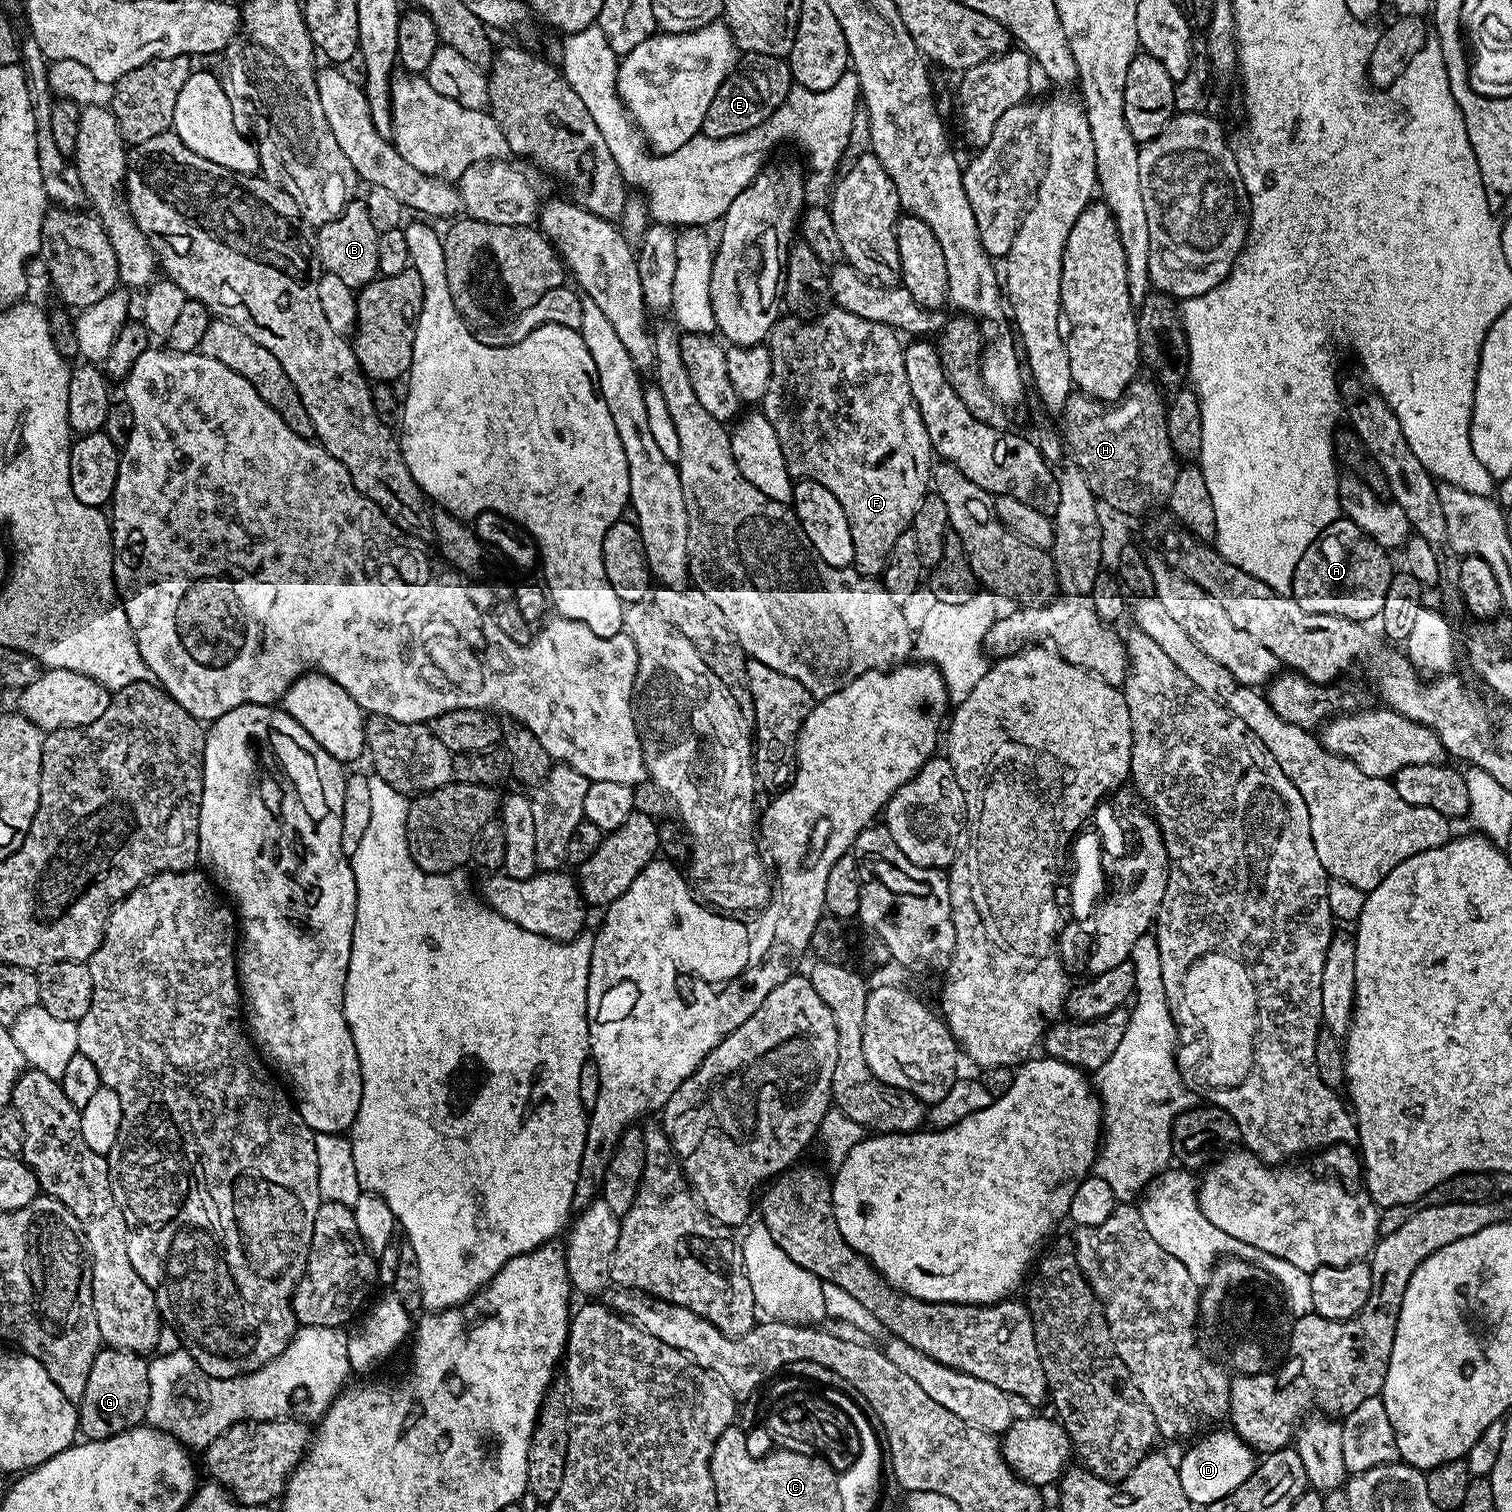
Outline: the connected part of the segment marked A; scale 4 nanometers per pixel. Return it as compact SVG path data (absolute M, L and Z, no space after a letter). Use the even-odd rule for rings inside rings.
M1337 518L1302 554L1294 570L1291 597L1302 610L1314 614L1334 614L1361 622L1379 617L1386 602L1390 579L1389 553L1379 548L1354 522Z

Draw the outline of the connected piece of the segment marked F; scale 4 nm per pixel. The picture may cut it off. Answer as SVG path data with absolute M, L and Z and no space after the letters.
M835 306L829 307L829 309L829 312L822 313L817 320L808 320L805 324L803 324L803 322L796 316L788 316L785 320L784 317L777 319L775 326L773 326L771 332L768 333L768 339L766 341L766 347L770 354L770 362L772 365L770 366L770 382L766 386L766 394L762 401L762 411L766 418L769 419L770 425L774 426L775 433L778 434L779 445L782 446L782 458L786 462L786 470L788 473L797 481L813 480L822 486L826 486L826 490L830 490L830 494L834 494L834 498L838 498L838 506L842 506L842 510L846 514L848 525L850 526L850 538L854 542L854 558L852 559L852 564L860 575L876 578L883 573L890 550L894 550L894 542L898 542L898 534L909 531L914 514L918 510L918 506L924 501L924 497L929 495L930 477L934 467L934 453L932 450L932 443L930 442L930 434L926 434L926 426L922 422L922 414L918 410L918 406L910 394L910 382L906 382L906 362L904 361L905 345L903 343L900 344L901 337L898 335L896 329L886 326L882 322L870 322L866 318L858 318L858 314L850 314L846 310L842 310Z

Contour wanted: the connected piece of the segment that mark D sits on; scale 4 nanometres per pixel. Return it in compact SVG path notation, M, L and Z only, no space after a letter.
M1213 1430L1199 1437L1191 1445L1193 1448L1181 1460L1178 1460L1182 1490L1194 1506L1200 1506L1200 1504L1207 1506L1226 1498L1226 1494L1238 1490L1238 1486L1242 1486L1242 1482L1246 1482L1246 1478L1250 1478L1252 1473L1253 1449L1249 1448L1244 1439L1237 1436L1235 1432L1220 1431Z

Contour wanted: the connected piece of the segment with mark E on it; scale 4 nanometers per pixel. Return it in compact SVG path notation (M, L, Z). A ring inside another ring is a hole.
M750 54L748 60L754 69L754 80L750 75L740 72L741 70L735 71L724 80L722 86L718 88L718 93L714 94L714 99L710 102L703 119L701 133L706 137L728 138L764 123L782 104L793 87L792 69L785 59Z

